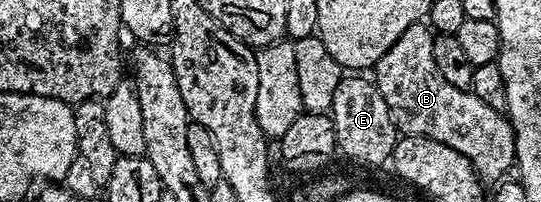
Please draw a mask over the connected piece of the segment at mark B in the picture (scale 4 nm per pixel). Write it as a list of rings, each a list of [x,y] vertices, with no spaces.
[[[422,21],[414,22],[401,36],[397,36],[397,44],[381,56],[381,60],[373,67],[373,81],[385,104],[391,110],[391,118],[395,121],[395,129],[400,135],[416,134],[437,140],[441,144],[449,144],[461,156],[471,161],[480,178],[484,180],[499,180],[504,177],[507,169],[512,169],[515,162],[515,131],[512,130],[510,121],[501,116],[500,111],[491,110],[489,104],[485,104],[470,90],[453,88],[441,72],[437,72],[437,63],[433,60],[433,34]]]

